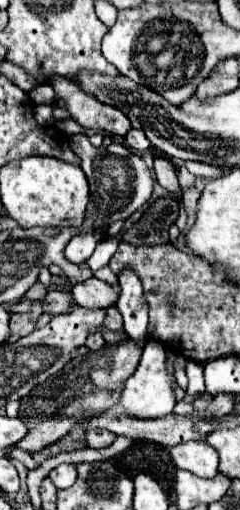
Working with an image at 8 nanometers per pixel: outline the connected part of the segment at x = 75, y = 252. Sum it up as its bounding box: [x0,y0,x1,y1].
[64,233,102,265]

